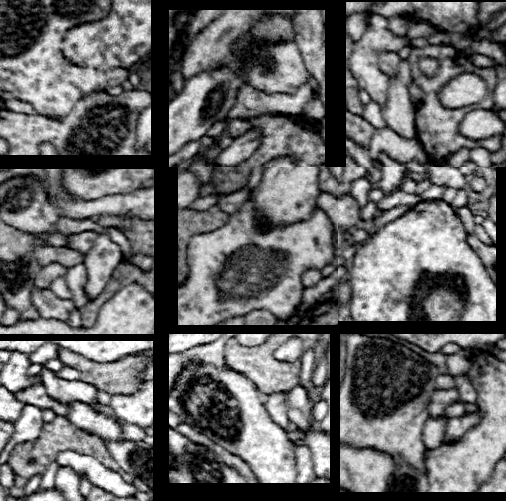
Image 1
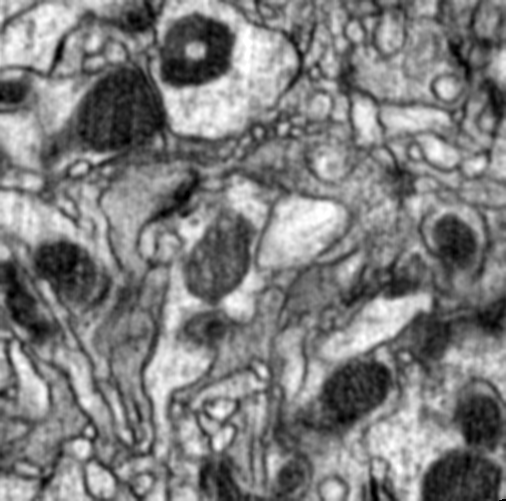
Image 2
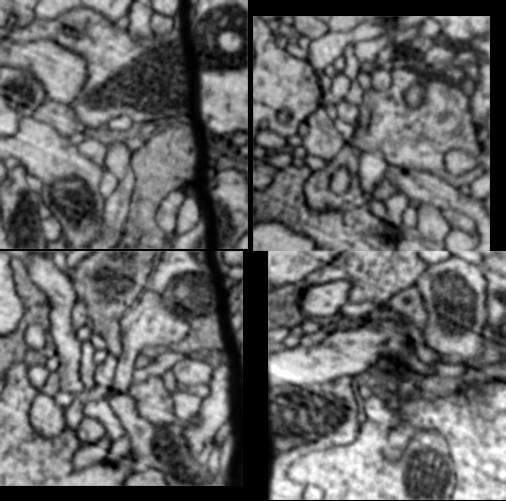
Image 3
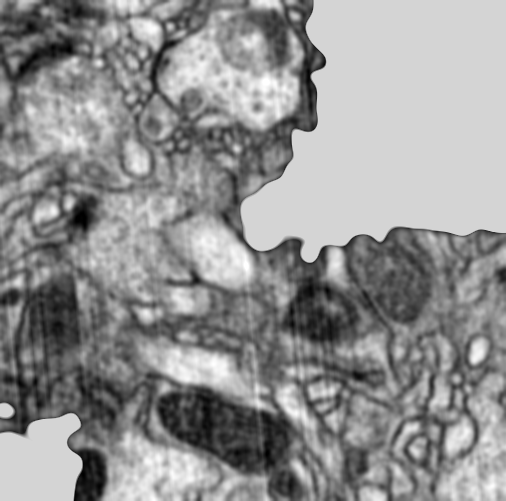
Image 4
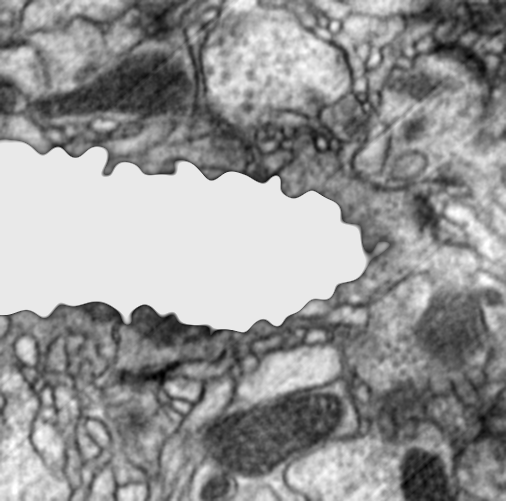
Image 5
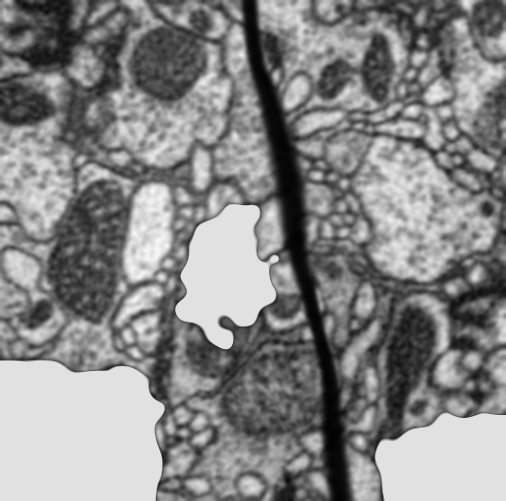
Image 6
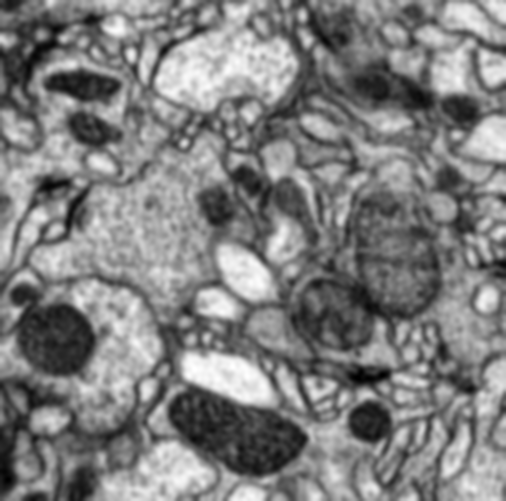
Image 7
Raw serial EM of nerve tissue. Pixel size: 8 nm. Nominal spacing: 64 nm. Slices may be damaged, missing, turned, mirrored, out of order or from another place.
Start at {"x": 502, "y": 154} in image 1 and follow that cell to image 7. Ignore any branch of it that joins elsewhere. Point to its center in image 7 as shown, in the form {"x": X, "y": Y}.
{"x": 7, "y": 39}

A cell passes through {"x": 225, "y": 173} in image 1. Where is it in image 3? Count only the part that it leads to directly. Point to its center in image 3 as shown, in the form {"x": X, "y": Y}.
{"x": 277, "y": 308}

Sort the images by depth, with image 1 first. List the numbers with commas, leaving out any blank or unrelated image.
1, 2, 3, 4, 5, 6, 7

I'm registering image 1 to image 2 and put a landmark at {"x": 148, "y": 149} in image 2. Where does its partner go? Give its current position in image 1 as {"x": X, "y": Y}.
{"x": 352, "y": 350}

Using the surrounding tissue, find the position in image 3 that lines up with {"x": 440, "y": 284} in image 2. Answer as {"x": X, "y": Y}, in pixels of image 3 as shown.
{"x": 425, "y": 333}

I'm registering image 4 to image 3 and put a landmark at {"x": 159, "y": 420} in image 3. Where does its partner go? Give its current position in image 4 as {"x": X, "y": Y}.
{"x": 359, "y": 437}

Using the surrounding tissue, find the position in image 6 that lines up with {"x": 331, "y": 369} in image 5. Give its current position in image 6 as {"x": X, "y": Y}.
{"x": 146, "y": 184}

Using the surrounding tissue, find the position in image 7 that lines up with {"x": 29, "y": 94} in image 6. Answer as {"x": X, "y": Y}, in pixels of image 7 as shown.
{"x": 72, "y": 472}

